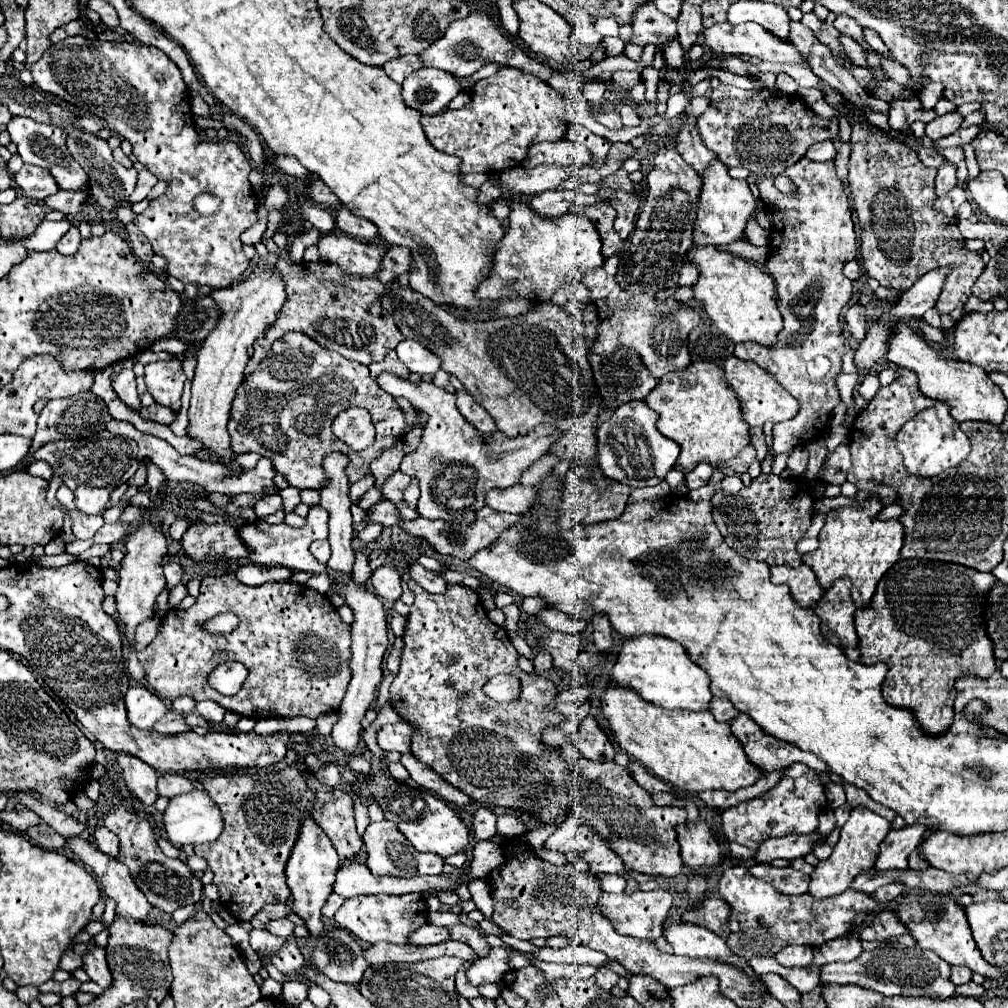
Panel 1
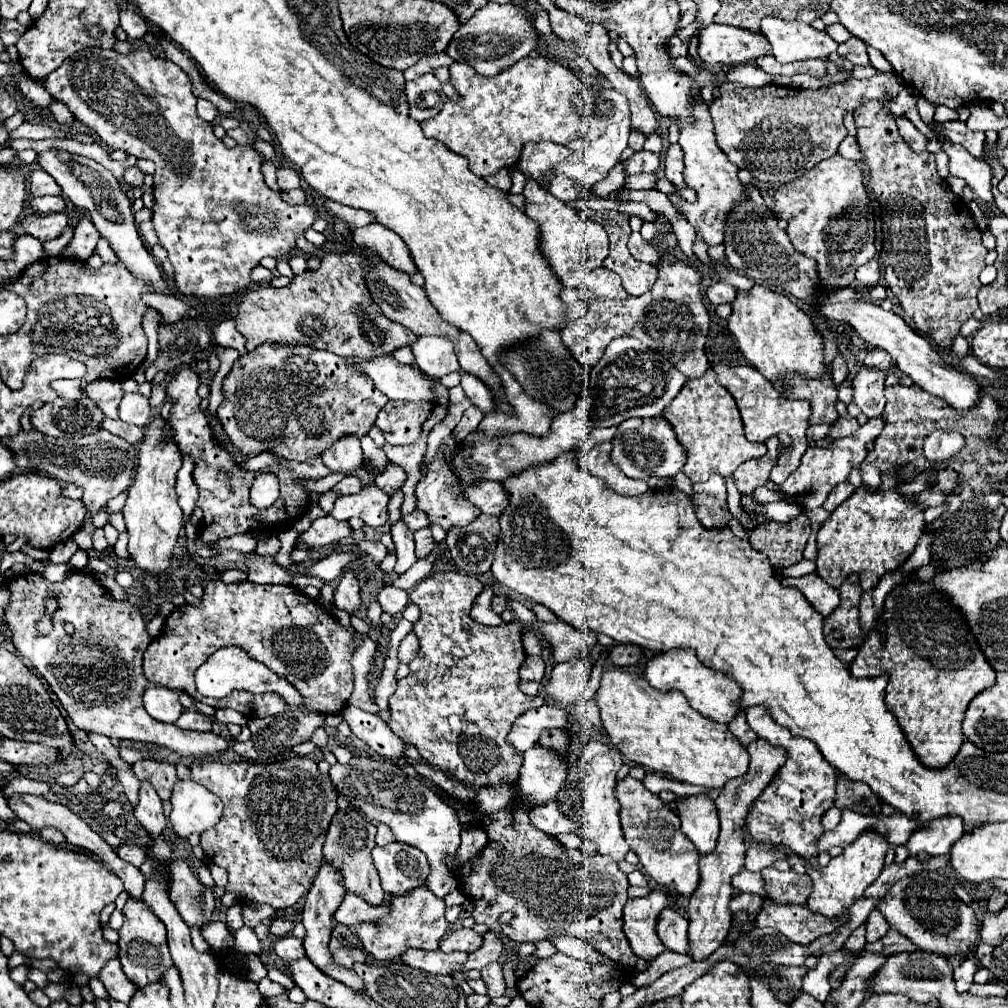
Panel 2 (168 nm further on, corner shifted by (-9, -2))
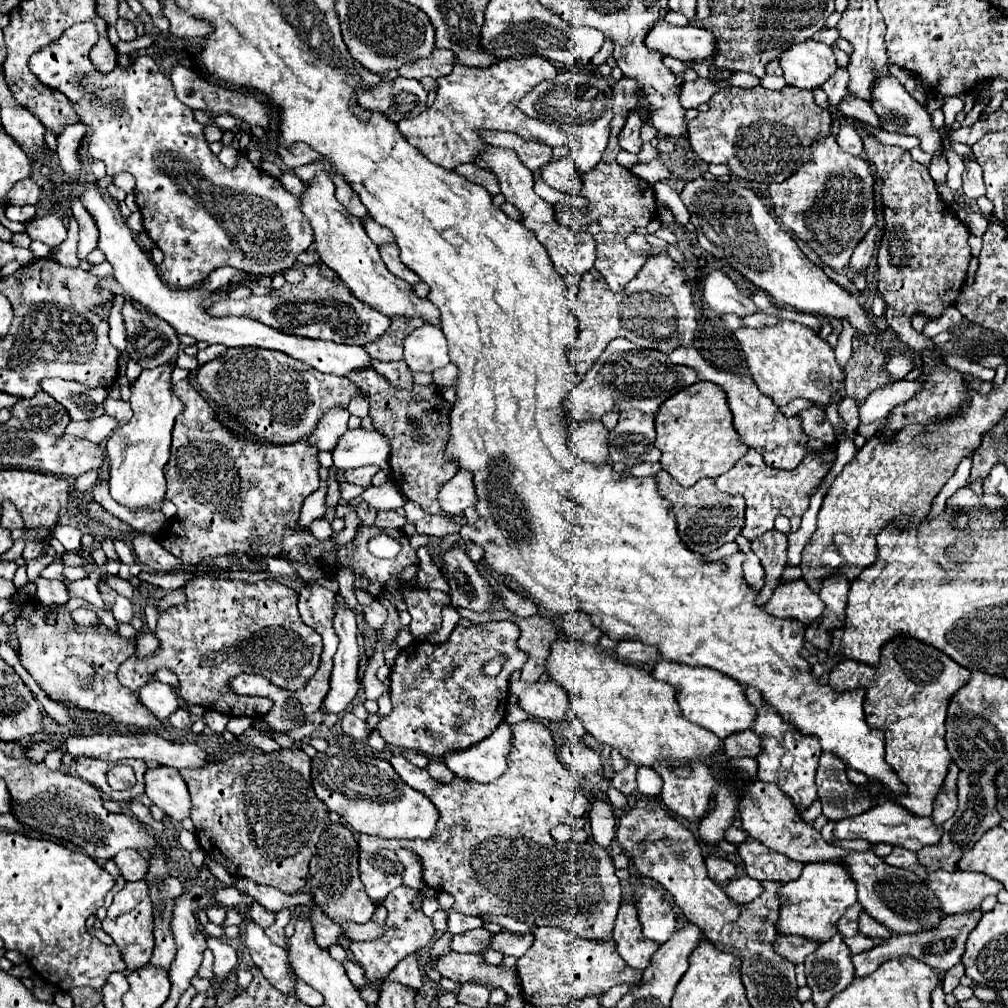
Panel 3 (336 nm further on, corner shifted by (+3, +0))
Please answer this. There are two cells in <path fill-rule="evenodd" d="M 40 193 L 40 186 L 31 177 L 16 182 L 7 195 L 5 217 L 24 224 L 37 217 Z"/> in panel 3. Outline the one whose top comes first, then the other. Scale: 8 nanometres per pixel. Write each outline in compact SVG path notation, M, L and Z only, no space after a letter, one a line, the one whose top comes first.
M27 177L25 180L20 180L12 186L7 195L7 205L13 204L18 206L37 205L41 188L33 178Z
M10 204L5 207L5 217L10 221L13 220L25 224L37 216L37 205L18 206Z

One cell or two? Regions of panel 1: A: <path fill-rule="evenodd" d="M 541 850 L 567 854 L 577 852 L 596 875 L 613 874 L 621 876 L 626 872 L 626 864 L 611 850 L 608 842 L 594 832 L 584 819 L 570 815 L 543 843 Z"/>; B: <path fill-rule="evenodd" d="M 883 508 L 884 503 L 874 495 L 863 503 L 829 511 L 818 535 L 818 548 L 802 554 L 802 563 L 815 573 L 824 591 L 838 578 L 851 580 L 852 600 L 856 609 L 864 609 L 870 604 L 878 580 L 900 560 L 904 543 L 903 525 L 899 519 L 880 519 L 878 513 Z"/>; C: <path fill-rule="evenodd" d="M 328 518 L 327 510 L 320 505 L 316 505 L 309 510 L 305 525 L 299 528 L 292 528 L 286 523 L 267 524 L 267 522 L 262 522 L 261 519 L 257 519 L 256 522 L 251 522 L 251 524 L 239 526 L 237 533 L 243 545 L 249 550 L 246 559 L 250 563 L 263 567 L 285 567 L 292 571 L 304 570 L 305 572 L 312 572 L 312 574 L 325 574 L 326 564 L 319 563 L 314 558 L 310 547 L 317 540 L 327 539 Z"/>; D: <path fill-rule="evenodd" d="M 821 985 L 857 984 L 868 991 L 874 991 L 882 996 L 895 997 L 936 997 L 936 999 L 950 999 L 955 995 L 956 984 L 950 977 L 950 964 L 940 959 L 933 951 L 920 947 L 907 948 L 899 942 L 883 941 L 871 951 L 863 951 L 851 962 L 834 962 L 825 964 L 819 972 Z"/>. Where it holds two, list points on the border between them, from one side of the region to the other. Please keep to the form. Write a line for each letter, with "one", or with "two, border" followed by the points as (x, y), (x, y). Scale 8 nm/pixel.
A: one
B: one
C: one
D: one

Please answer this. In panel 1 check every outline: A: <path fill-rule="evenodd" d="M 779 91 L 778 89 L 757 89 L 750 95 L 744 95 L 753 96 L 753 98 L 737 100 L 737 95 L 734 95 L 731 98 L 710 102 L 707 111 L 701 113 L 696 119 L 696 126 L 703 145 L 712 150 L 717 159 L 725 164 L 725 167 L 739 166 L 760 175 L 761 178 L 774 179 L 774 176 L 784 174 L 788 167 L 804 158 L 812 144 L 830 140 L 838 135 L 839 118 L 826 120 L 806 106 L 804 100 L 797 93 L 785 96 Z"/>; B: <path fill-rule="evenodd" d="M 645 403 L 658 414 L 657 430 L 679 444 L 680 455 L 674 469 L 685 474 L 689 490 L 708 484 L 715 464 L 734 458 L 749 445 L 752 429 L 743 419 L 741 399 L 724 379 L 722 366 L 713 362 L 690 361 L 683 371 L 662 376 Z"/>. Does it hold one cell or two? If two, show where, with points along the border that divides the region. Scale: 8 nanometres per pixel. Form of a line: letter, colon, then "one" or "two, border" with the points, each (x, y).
A: one
B: two, border (712, 466), (707, 462), (699, 462), (685, 474)

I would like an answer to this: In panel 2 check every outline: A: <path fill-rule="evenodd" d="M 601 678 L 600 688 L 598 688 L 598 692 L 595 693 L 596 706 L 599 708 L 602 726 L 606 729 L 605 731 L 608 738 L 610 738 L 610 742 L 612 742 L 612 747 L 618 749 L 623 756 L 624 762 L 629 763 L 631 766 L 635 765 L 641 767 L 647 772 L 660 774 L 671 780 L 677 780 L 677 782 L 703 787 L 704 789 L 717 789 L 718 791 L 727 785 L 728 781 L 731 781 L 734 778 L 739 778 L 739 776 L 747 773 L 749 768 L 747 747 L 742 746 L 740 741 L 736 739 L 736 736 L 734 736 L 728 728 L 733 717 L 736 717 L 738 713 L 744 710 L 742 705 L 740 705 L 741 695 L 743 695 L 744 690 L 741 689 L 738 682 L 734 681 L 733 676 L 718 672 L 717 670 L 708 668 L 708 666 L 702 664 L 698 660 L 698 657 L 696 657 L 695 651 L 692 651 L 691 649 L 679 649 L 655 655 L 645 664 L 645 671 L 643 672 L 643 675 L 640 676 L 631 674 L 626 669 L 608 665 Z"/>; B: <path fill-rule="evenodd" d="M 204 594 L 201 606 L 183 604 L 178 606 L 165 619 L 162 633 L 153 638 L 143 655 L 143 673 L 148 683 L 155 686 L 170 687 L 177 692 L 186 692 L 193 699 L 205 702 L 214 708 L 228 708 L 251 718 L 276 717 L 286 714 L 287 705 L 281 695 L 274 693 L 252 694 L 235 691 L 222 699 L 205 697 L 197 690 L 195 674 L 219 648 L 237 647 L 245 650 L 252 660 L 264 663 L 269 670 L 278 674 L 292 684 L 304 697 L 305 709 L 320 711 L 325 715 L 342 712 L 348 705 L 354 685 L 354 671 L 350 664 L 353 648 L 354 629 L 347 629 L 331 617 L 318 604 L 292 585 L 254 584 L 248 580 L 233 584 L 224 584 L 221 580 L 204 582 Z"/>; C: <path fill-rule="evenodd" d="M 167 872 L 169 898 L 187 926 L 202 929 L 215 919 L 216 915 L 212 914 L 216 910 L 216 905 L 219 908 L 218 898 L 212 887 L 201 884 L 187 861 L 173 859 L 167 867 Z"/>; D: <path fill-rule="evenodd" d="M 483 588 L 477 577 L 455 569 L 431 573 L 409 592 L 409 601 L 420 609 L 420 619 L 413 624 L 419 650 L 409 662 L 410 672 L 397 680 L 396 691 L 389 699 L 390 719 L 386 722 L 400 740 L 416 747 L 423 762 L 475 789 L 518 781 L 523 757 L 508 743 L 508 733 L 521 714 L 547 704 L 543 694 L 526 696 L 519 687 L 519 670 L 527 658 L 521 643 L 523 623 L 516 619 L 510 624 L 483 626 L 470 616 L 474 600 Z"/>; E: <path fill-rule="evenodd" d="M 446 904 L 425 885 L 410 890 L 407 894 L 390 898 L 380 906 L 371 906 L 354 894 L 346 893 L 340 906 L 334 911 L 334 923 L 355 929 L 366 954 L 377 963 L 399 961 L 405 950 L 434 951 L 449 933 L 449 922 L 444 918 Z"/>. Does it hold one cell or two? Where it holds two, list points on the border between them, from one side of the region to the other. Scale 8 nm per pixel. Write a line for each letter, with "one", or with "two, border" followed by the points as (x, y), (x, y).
A: two, border (643, 675), (656, 689), (660, 691), (677, 689), (687, 702), (702, 715), (727, 725)
B: one
C: one
D: one
E: two, border (388, 901), (390, 911), (380, 919), (372, 922), (360, 922), (353, 927)

